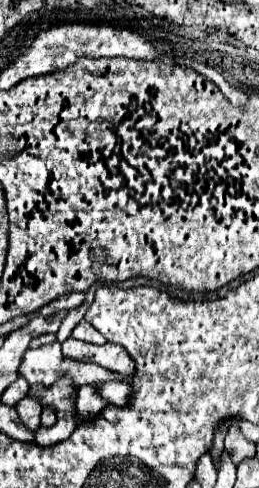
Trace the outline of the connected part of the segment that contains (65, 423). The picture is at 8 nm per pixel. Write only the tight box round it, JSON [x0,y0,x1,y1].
[27,379,75,447]

